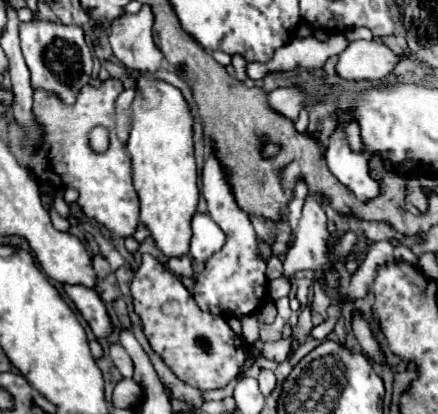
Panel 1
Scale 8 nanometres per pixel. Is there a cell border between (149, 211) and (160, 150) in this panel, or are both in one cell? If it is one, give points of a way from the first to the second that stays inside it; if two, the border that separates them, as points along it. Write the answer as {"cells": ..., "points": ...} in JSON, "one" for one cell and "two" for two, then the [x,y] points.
{"cells":"one","points":[[157,204]]}

